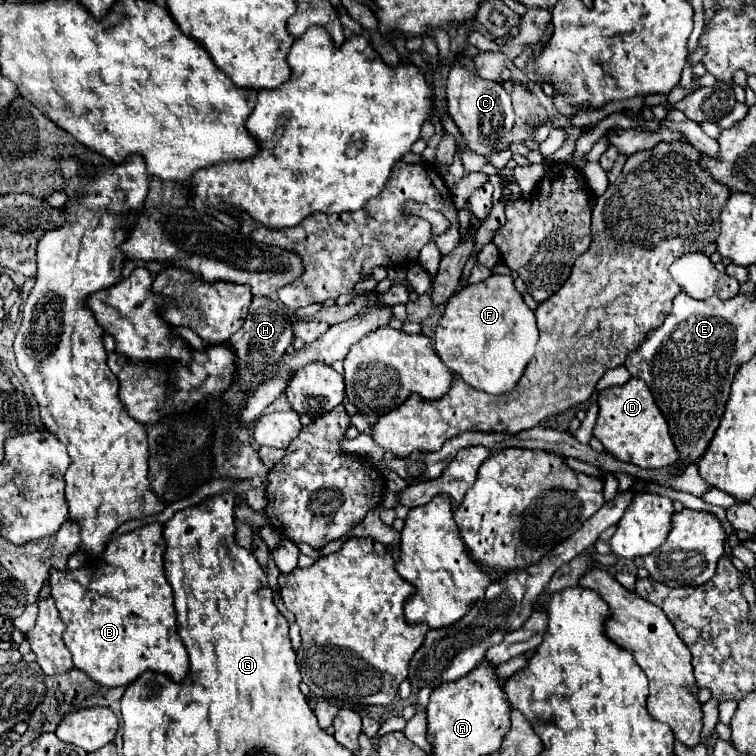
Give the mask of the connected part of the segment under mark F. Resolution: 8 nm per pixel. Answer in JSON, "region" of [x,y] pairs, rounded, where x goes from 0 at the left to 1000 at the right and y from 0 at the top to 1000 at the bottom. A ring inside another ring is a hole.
{"region":[[[647,365],[634,376],[615,378],[591,397],[575,434],[575,463],[620,511],[660,524],[676,519],[692,497],[694,484],[705,474],[710,444],[708,415],[681,384],[679,368]]]}

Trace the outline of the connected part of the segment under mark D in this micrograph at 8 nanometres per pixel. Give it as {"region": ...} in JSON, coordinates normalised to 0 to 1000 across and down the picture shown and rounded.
{"region":[[[835,500],[824,511],[811,511],[792,519],[790,534],[792,534],[792,548],[790,548],[790,561],[784,566],[784,577],[795,582],[795,587],[806,601],[811,601],[821,611],[829,614],[835,611],[856,622],[893,616],[893,611],[898,608],[898,598],[885,574],[882,556],[869,540],[856,508],[851,508],[843,500]]]}

